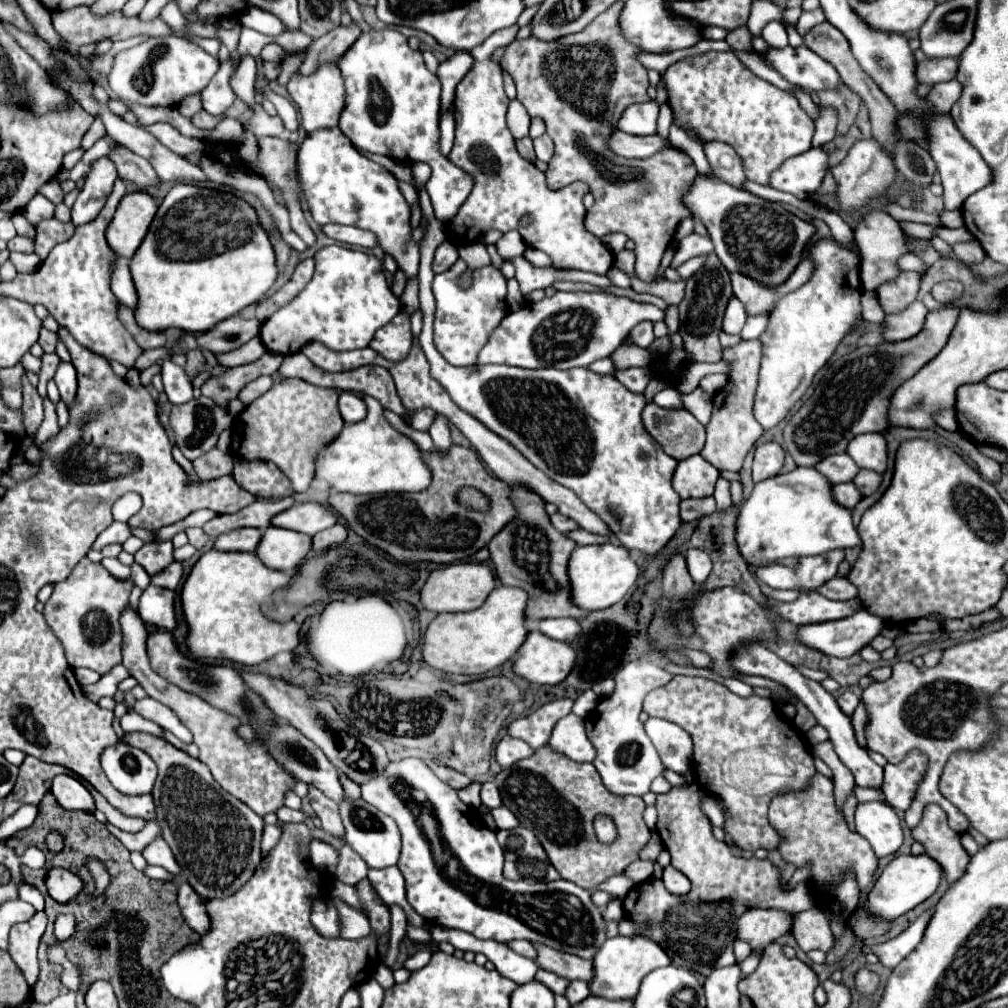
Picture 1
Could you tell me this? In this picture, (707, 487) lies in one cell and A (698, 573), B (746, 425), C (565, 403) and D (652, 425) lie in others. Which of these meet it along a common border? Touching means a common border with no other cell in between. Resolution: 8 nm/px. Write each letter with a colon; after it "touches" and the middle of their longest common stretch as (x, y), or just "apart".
A: apart
B: touches (709, 461)
C: touches (672, 483)
D: touches (689, 456)

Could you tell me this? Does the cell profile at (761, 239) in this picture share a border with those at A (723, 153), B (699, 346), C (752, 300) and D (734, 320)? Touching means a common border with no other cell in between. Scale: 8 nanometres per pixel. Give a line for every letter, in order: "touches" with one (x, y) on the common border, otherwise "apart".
A: touches (726, 181)
B: touches (721, 262)
C: touches (752, 279)
D: apart

